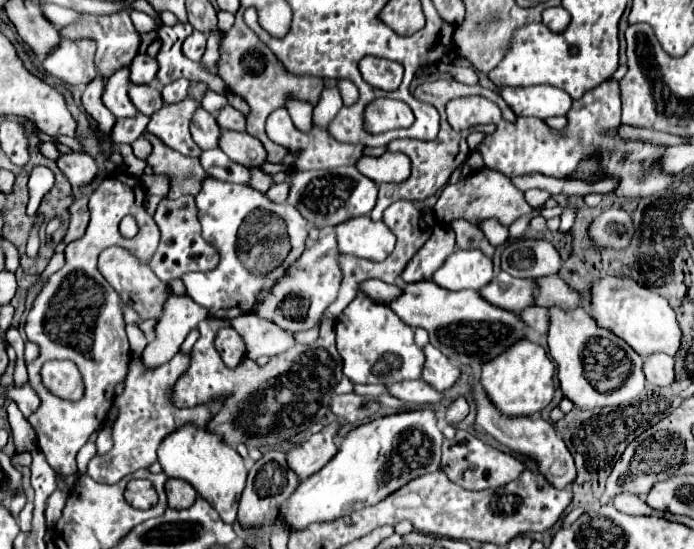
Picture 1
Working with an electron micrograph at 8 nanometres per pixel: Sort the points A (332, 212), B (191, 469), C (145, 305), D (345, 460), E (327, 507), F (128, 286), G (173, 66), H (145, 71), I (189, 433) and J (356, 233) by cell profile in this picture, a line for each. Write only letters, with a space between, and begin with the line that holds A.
A
B I
C F
D E
G
H
J

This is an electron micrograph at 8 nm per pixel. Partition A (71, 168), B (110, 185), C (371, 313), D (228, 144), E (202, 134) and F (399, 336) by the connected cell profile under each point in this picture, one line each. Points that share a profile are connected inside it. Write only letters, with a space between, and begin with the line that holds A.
A
B
C F
D
E

